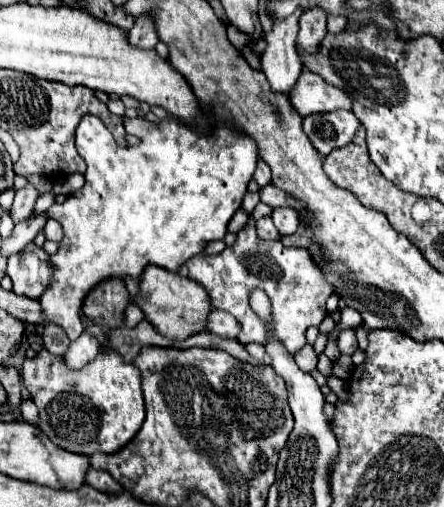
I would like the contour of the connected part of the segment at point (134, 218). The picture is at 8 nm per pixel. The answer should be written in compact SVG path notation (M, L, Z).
M202 106L204 116L210 122L210 132L198 132L184 124L176 116L166 116L158 124L144 122L142 118L126 118L126 130L140 138L138 146L120 148L110 130L96 116L84 116L76 128L76 148L86 162L86 184L72 192L64 204L52 204L48 218L54 218L64 228L64 240L58 252L52 256L56 262L56 278L52 278L44 298L40 298L46 318L62 326L70 340L78 340L82 334L80 308L86 294L106 278L140 278L148 264L168 268L176 272L188 258L202 252L210 240L224 240L226 226L234 212L240 208L248 182L254 176L258 162L258 144L248 138L246 132L230 128L226 120L216 116L210 106Z

